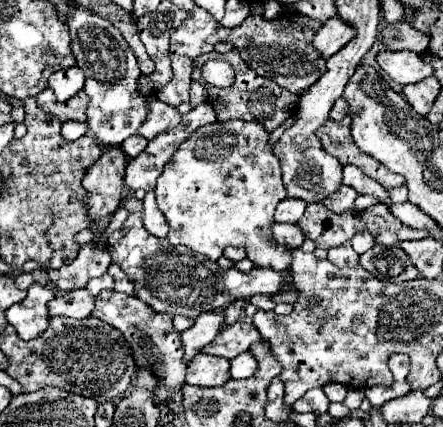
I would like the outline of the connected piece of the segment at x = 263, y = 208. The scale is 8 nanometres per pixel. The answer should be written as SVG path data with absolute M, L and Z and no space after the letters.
M229 120L213 122L199 128L191 138L187 138L171 162L165 166L163 174L157 180L157 204L169 222L167 240L177 246L183 244L209 260L217 260L227 246L241 246L247 250L247 258L257 268L275 268L287 270L291 264L293 248L283 248L275 244L271 236L271 224L275 222L273 214L277 204L287 196L281 182L279 160L271 154L267 146L269 134L257 122Z

